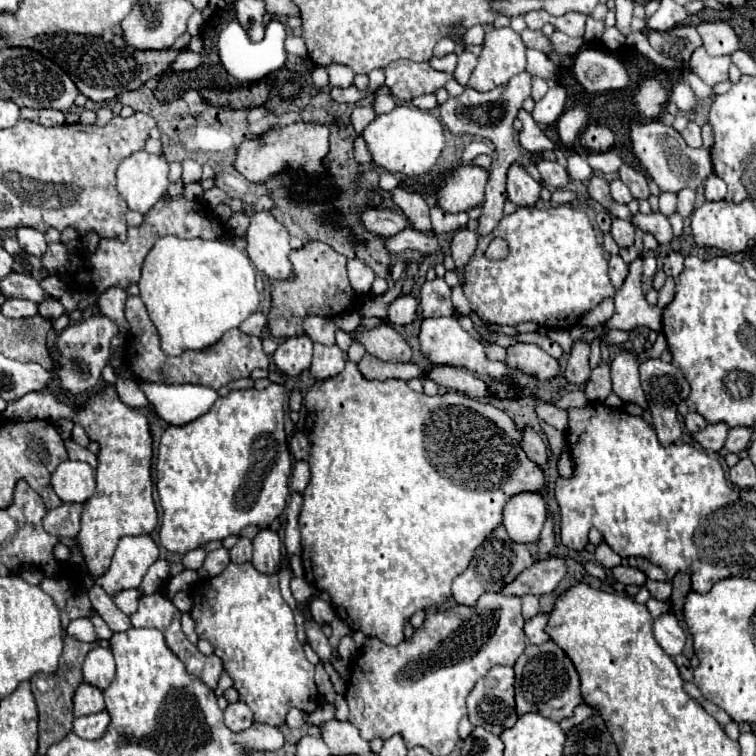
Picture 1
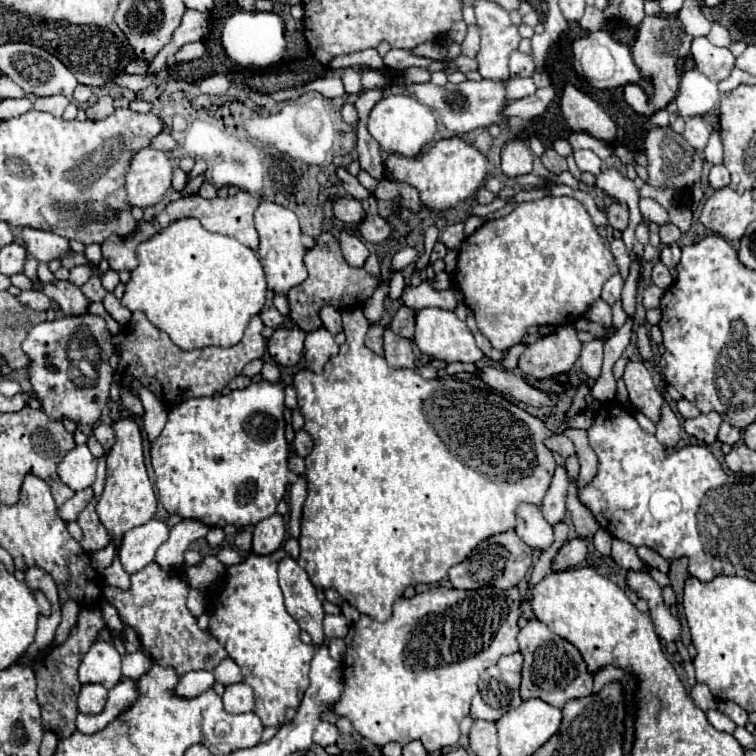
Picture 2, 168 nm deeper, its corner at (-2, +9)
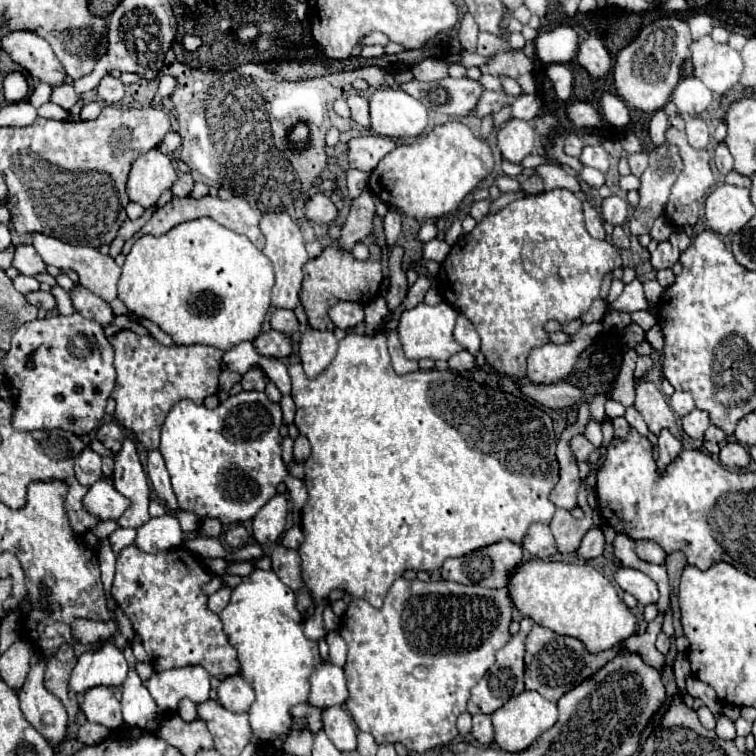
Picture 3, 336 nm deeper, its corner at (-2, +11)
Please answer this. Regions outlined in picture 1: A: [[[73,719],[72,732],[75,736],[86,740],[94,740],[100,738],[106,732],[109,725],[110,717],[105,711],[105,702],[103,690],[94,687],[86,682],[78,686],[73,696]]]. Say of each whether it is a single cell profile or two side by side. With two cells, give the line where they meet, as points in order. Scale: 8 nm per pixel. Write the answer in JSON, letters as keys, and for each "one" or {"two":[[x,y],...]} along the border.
{"A":{"two":[[104,710],[89,714],[75,718]]}}

